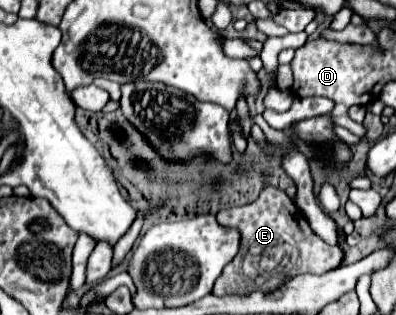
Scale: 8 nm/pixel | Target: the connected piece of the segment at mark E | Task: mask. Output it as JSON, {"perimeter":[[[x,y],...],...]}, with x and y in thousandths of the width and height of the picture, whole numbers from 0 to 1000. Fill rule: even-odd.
{"perimeter":[[[674,587],[664,613],[629,651],[614,657],[573,657],[548,676],[548,702],[568,721],[604,721],[614,765],[604,810],[563,854],[553,886],[543,892],[538,930],[543,937],[624,937],[634,924],[684,924],[684,911],[705,911],[715,886],[735,886],[735,873],[755,867],[826,867],[831,854],[851,854],[856,829],[866,822],[866,797],[856,778],[826,778],[806,746],[795,746],[770,695],[770,683],[755,670],[755,657],[720,619],[720,606],[694,600]]]}

